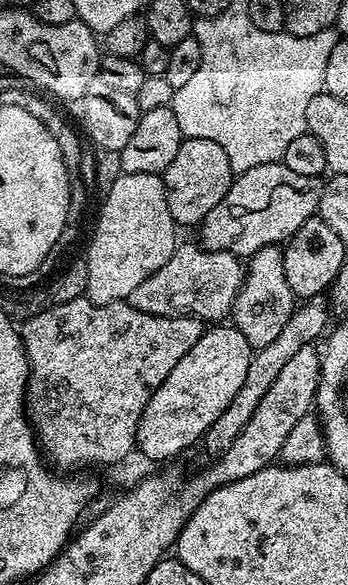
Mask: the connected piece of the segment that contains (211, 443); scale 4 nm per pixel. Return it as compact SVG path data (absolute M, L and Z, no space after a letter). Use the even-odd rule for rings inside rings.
M323 296L307 298L293 308L290 319L286 319L286 327L282 327L282 331L274 338L274 343L266 343L266 347L253 352L252 362L246 367L246 383L242 383L242 387L238 391L238 395L234 395L230 407L226 407L226 411L222 411L222 415L218 415L218 419L214 419L214 423L202 438L202 446L204 445L205 451L209 453L209 458L219 458L231 447L234 439L238 439L238 435L250 419L254 407L258 407L262 395L269 390L270 383L278 377L278 371L282 371L287 360L295 352L302 351L302 347L319 342L325 336L326 330L329 328L328 309L330 310L329 302Z

